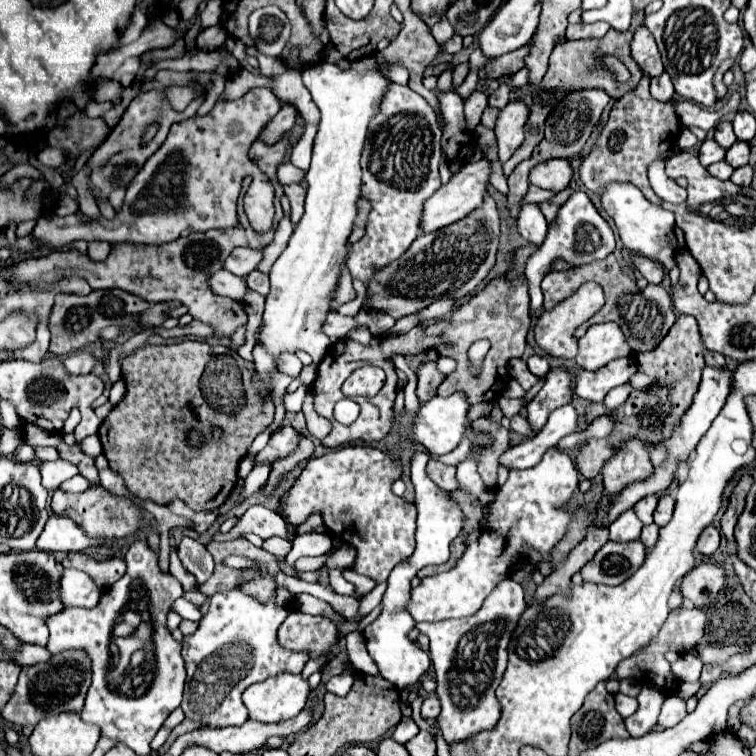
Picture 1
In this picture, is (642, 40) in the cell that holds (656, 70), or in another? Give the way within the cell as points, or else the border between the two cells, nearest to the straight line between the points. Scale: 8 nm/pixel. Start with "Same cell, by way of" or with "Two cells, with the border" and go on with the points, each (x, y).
Same cell, by way of (657, 61)

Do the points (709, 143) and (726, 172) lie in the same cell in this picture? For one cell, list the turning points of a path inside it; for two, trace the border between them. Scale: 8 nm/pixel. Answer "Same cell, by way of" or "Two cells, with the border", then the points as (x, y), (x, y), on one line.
Two cells, with the border (707, 167), (711, 166), (712, 164), (715, 164), (716, 162), (721, 162), (722, 160), (724, 160)

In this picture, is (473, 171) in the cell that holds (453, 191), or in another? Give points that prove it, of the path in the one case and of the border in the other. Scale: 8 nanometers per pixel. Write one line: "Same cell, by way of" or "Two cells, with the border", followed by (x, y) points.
Same cell, by way of (464, 173)

